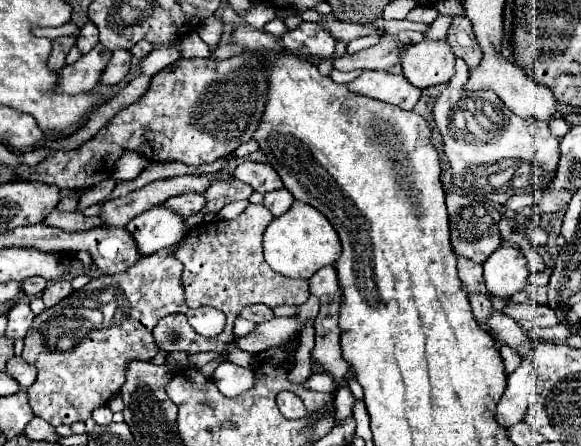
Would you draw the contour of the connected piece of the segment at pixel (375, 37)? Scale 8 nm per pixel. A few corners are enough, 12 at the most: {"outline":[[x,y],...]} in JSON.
{"outline":[[380,34],[356,38],[348,44],[348,54],[378,44]]}

